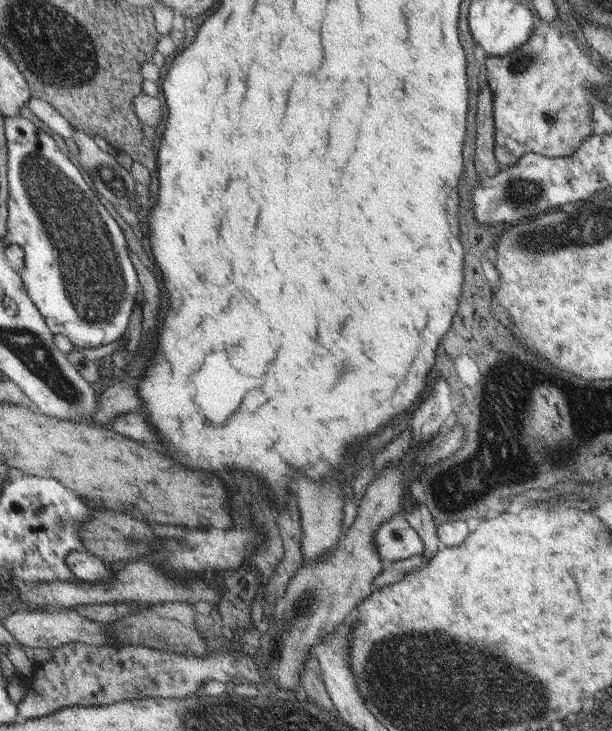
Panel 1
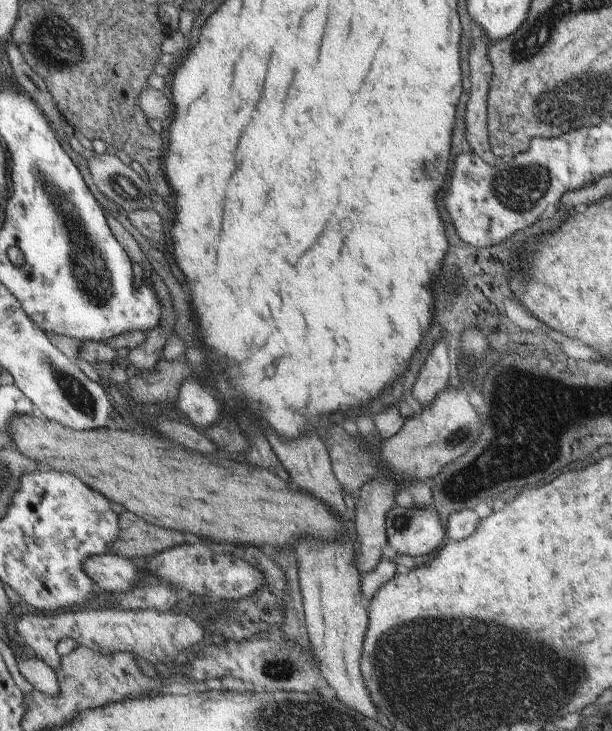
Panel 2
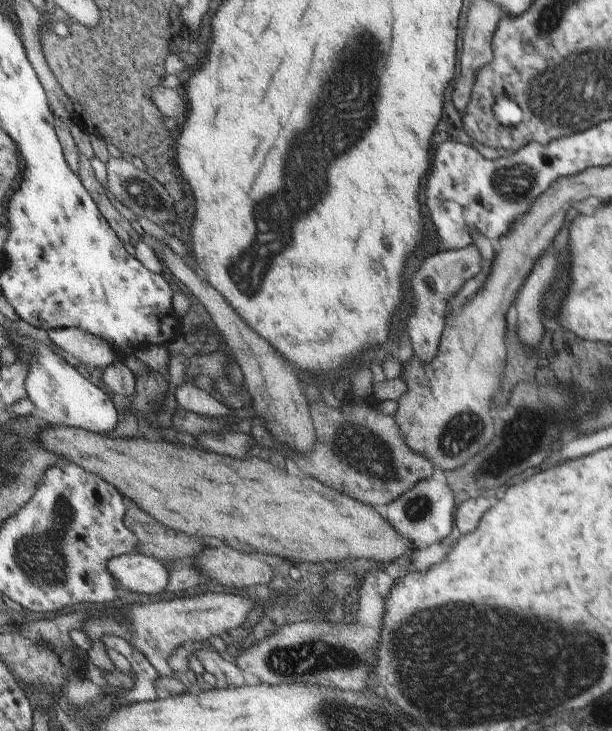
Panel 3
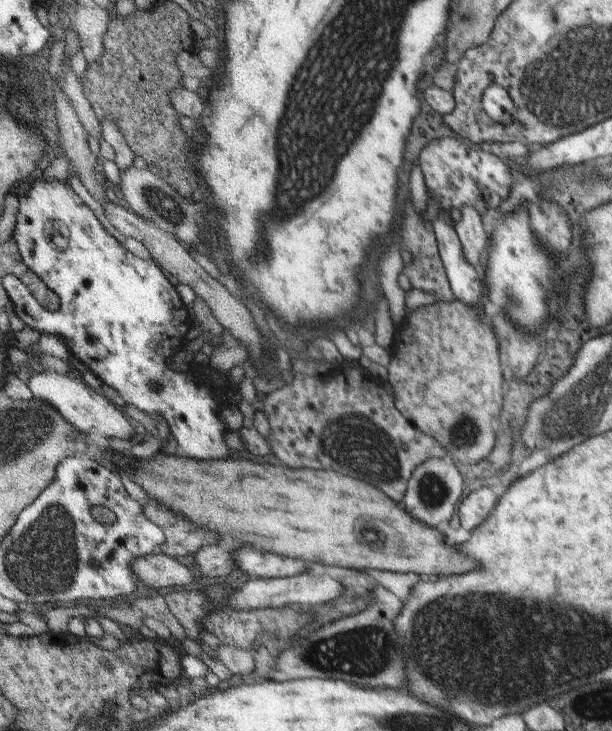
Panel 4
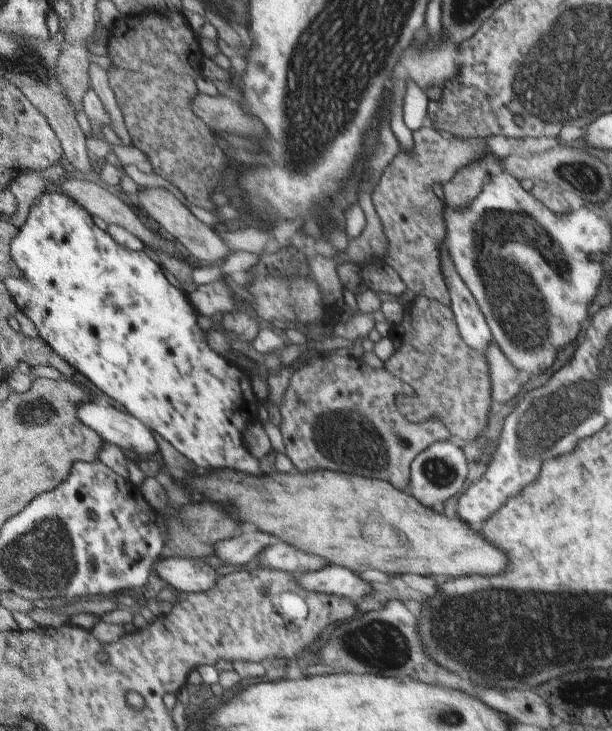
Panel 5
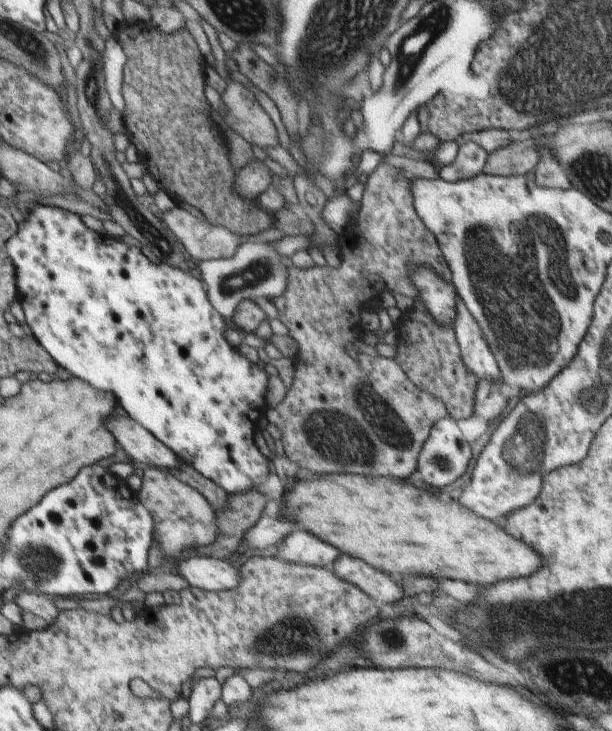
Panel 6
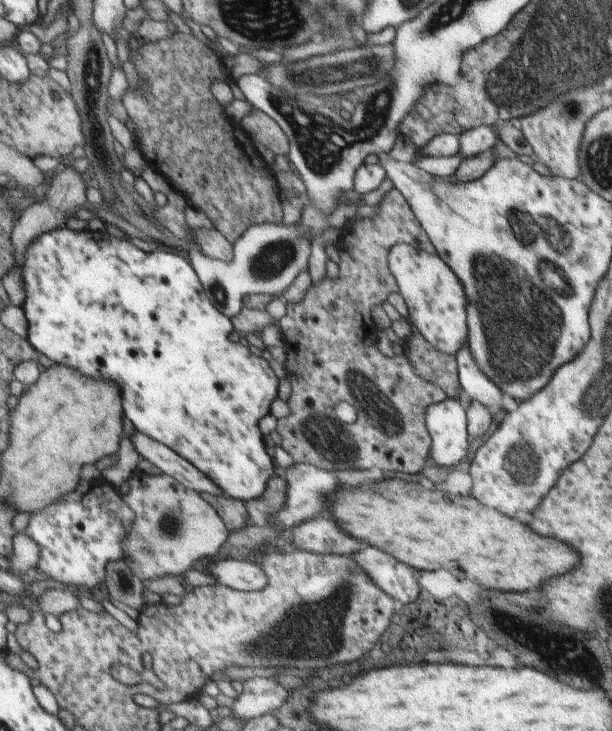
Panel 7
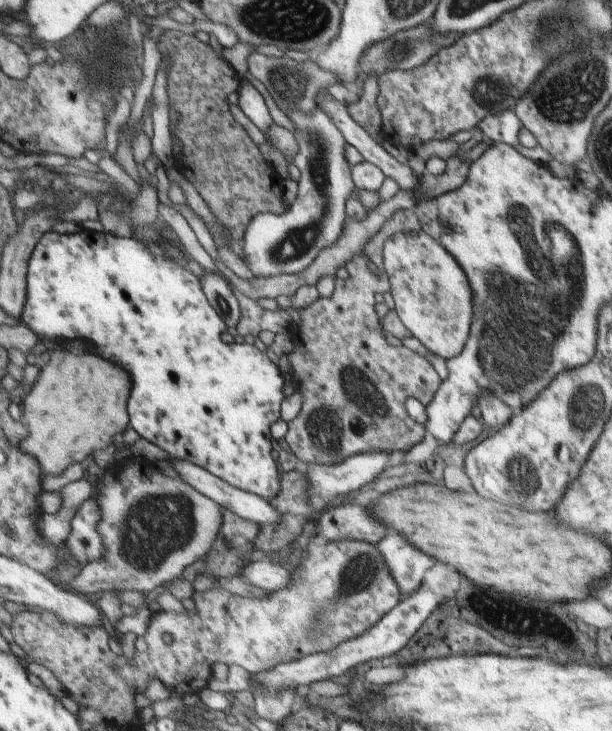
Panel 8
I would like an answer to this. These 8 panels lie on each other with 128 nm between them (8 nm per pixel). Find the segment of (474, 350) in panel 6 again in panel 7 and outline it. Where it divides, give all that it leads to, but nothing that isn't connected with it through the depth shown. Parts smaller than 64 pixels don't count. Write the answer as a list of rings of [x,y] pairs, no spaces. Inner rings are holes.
[[[468,341],[456,354],[459,370],[459,384],[463,391],[474,400],[478,400],[482,406],[486,406],[491,413],[504,408],[502,403],[503,390],[494,384],[476,364],[472,358],[472,352],[468,348]]]

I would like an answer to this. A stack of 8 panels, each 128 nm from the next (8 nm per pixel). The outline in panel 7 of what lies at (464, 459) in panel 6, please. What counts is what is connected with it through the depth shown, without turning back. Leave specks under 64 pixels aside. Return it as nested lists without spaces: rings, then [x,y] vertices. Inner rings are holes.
[[[447,396],[447,400],[432,404],[427,409],[426,422],[431,436],[429,463],[454,466],[466,458],[466,412],[458,398]]]

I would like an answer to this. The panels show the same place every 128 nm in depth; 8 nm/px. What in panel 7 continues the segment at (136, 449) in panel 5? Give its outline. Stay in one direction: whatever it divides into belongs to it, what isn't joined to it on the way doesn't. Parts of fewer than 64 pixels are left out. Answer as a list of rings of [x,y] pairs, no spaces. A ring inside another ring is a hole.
[[[135,430],[131,438],[132,442],[136,442],[142,457],[156,465],[165,474],[175,477],[184,486],[188,486],[188,488],[192,488],[202,494],[228,498],[226,492],[220,486],[216,486],[216,480],[212,480],[198,466],[195,466],[178,452],[174,452],[166,444],[137,430]]]

